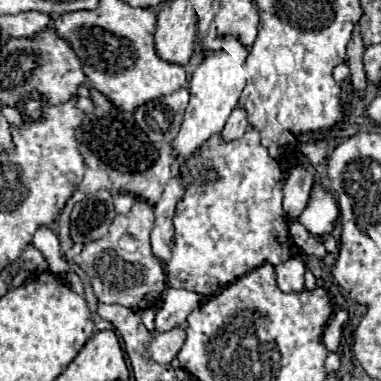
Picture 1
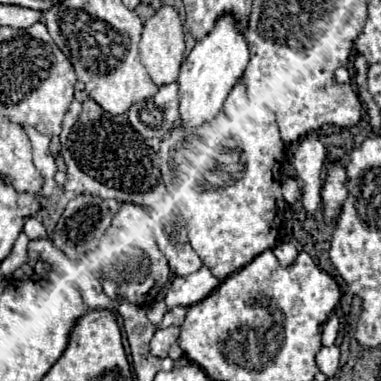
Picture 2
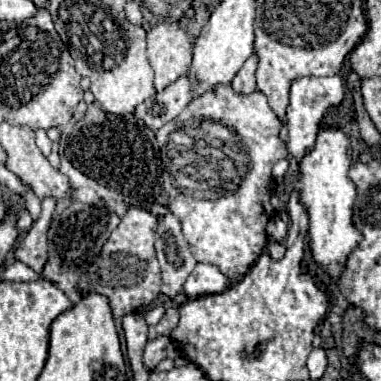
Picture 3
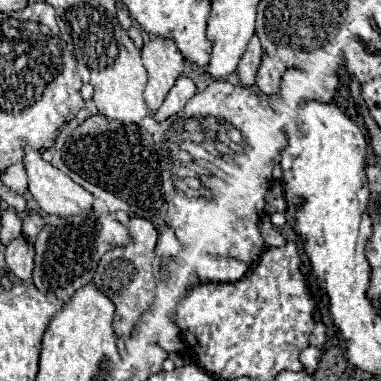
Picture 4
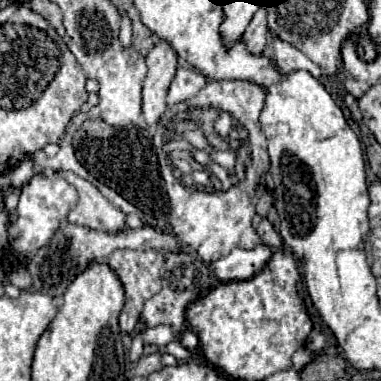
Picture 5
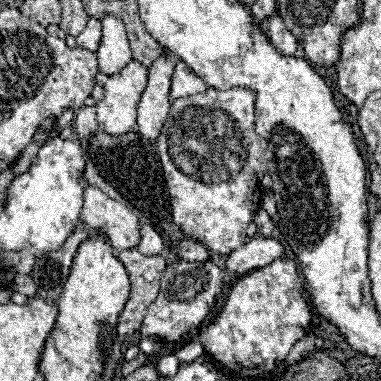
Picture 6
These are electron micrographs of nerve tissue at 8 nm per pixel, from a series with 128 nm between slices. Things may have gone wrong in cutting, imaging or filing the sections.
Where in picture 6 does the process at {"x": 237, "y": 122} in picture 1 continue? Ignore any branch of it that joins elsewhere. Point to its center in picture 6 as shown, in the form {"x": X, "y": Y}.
{"x": 265, "y": 7}

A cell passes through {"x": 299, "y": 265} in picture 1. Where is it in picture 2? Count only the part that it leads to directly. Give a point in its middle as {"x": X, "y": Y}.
{"x": 285, "y": 253}

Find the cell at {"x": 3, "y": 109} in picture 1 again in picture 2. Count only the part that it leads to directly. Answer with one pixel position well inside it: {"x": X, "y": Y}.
{"x": 44, "y": 161}

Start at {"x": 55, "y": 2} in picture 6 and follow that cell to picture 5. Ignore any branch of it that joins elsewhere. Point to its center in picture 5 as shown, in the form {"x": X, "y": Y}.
{"x": 49, "y": 10}

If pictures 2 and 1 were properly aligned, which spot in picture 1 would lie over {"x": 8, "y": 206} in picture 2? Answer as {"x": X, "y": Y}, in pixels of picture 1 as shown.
{"x": 12, "y": 206}

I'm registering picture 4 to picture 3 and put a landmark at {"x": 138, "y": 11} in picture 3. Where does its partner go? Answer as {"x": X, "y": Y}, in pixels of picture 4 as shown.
{"x": 133, "y": 17}

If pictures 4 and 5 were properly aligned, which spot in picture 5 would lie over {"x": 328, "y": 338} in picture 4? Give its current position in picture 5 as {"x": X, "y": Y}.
{"x": 325, "y": 344}

